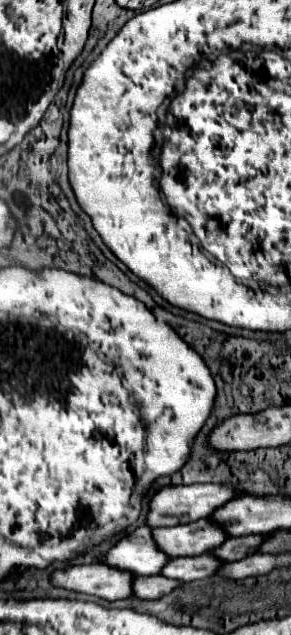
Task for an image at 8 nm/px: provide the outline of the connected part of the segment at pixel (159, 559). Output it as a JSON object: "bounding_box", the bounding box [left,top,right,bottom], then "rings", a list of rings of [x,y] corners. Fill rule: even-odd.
{"bounding_box":[102,526,172,576],"rings":[[[150,526],[136,528],[102,558],[104,564],[130,570],[138,576],[154,576],[162,572],[162,564],[168,564],[170,560],[172,558],[154,544]]]}

